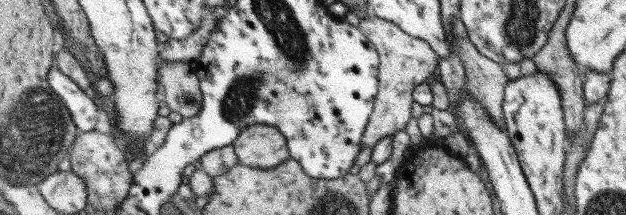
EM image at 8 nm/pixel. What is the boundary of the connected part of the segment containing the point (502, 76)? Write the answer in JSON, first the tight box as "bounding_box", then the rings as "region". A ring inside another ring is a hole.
{"bounding_box":[454,18,510,129],"region":[[[460,18],[454,20],[455,43],[454,46],[458,48],[463,62],[465,63],[465,70],[467,71],[467,88],[470,96],[476,97],[477,101],[481,101],[481,104],[488,109],[489,115],[493,117],[493,121],[496,121],[500,129],[507,129],[505,122],[505,111],[503,110],[505,104],[505,90],[510,81],[502,69],[502,64],[497,61],[491,60],[486,57],[470,39],[468,28],[464,25],[464,21]]]}

